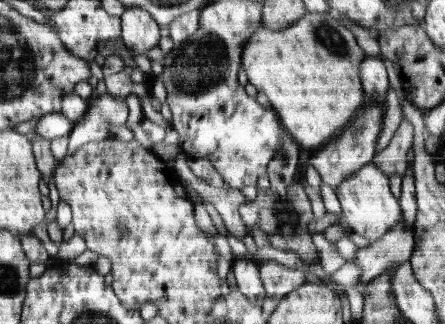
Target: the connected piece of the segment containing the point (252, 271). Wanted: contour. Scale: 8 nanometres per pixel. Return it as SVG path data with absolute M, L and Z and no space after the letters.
M234 259L231 266L238 289L244 293L254 305L262 306L265 289L259 276L257 263L248 259Z

